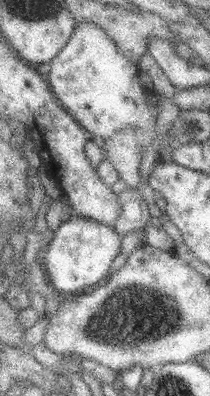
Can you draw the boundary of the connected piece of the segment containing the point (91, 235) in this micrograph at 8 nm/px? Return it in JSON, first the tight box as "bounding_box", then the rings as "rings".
{"bounding_box":[42,215,125,297],"rings":[[[77,215],[66,221],[63,227],[54,233],[54,236],[47,239],[47,245],[43,252],[42,262],[48,280],[56,292],[65,297],[74,297],[84,295],[94,291],[96,285],[104,283],[112,275],[112,265],[116,257],[122,253],[125,237],[122,236],[114,227],[108,227],[108,224],[96,222],[90,218]]]}

